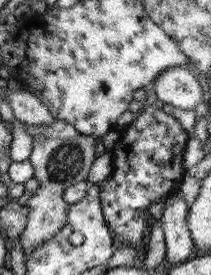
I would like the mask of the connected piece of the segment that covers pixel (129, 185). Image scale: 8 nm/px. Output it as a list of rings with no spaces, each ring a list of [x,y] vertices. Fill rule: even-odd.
[[[143,102],[137,113],[129,125],[118,129],[120,138],[108,150],[111,174],[98,185],[102,216],[115,244],[129,245],[142,239],[145,227],[149,228],[152,222],[150,217],[146,218],[145,208],[177,190],[185,173],[182,157],[189,137],[181,124],[152,103]]]

